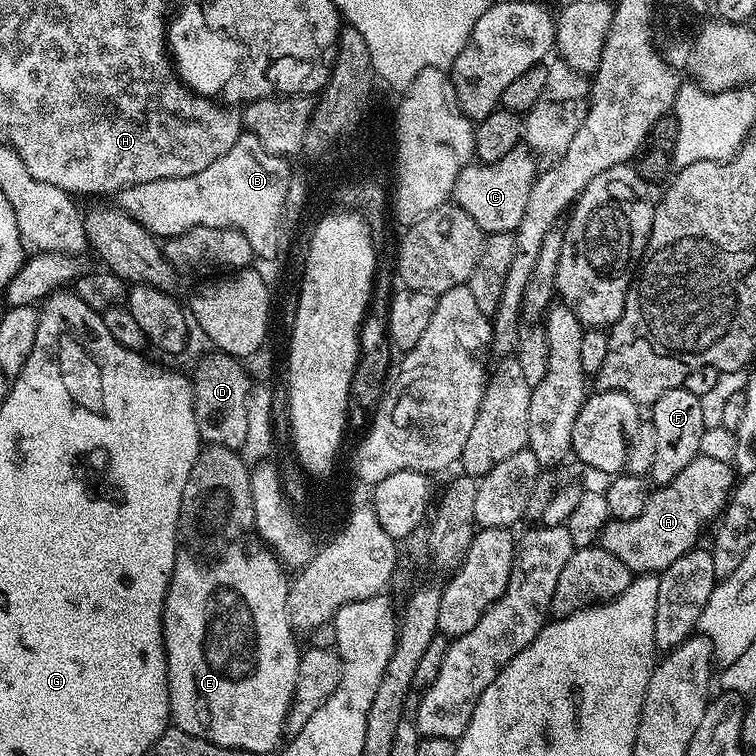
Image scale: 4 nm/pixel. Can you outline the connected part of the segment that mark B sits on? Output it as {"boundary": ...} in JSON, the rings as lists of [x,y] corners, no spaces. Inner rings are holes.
{"boundary":[[[242,134],[206,170],[186,178],[142,182],[118,193],[118,206],[157,238],[177,236],[198,226],[237,228],[250,242],[253,257],[262,260],[276,248],[276,222],[280,204],[286,204],[285,183],[292,178],[287,159],[267,152],[251,134]]]}

